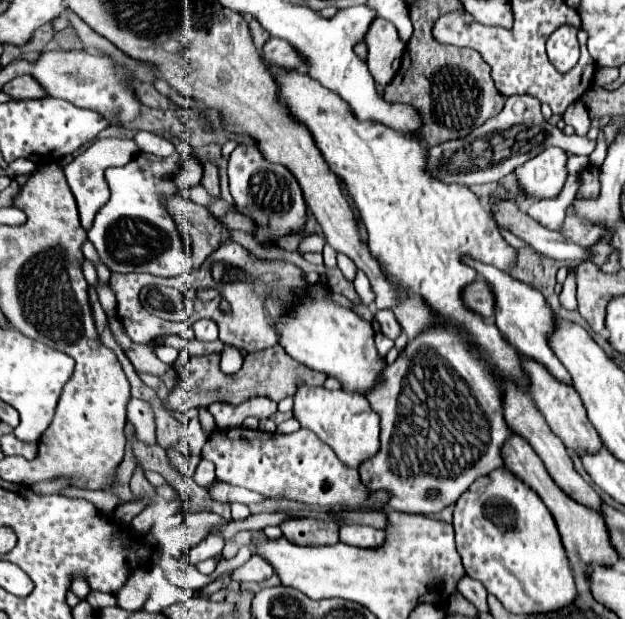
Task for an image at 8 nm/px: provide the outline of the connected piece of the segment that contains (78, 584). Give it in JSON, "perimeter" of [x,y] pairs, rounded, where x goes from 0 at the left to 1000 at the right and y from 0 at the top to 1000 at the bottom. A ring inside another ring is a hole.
{"perimeter":[[[120,929],[117,932],[117,958],[126,964],[126,968],[136,968],[139,958],[142,958],[142,942],[133,929]]]}

